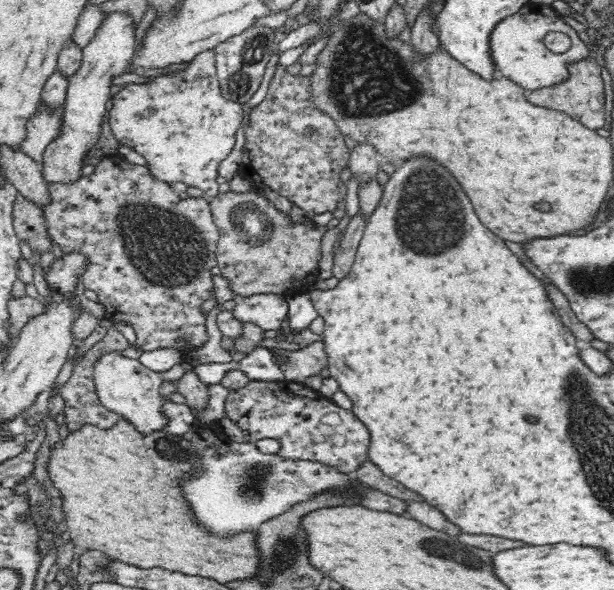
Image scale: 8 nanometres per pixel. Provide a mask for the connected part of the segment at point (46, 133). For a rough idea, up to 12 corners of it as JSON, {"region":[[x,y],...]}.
{"region":[[64,100],[40,101],[27,122],[21,152],[43,166],[43,153],[62,133]]}

